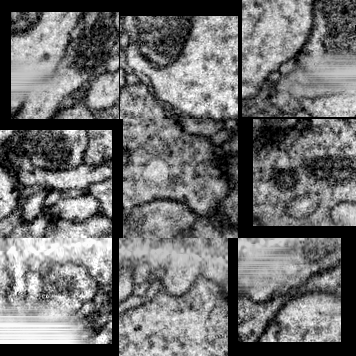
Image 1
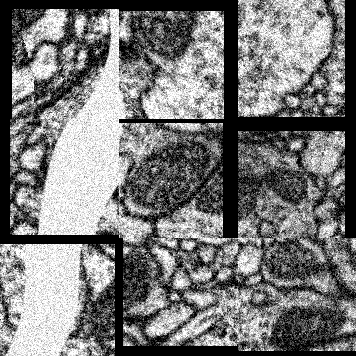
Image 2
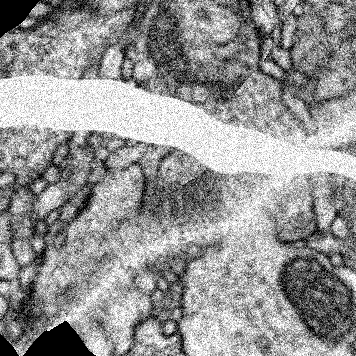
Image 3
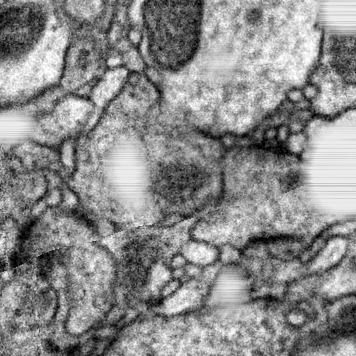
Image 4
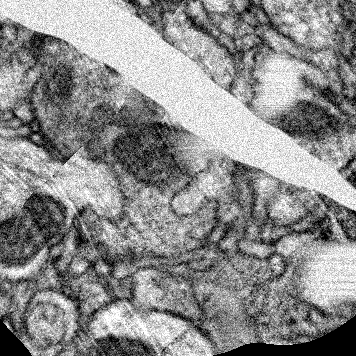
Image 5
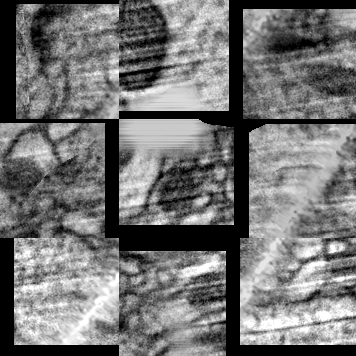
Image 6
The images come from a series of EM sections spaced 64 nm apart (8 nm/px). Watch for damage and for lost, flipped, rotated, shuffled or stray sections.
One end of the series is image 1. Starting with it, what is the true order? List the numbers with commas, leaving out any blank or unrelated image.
1, 6, 4, 3, 5, 2

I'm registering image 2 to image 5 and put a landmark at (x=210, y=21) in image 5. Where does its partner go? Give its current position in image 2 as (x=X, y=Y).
(x=238, y=242)

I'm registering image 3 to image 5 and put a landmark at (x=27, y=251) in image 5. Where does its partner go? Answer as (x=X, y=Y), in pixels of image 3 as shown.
(x=342, y=290)

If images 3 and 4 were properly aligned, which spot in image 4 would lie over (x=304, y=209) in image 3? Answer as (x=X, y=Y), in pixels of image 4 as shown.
(x=125, y=95)

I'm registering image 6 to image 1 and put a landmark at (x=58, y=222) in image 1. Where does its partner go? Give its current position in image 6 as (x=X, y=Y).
(x=66, y=234)

